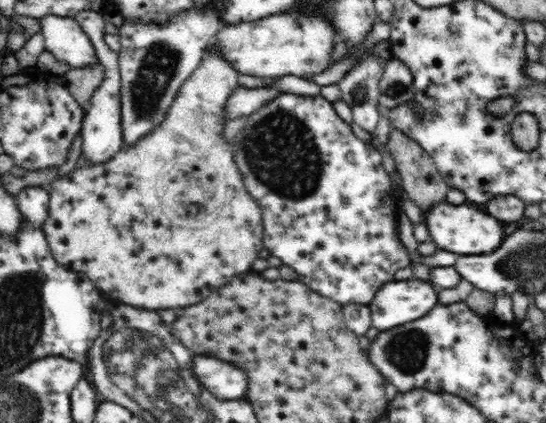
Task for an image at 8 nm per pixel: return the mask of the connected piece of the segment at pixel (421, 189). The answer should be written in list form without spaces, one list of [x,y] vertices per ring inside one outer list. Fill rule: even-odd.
[[[392,127],[386,147],[395,160],[397,172],[401,178],[400,188],[403,190],[404,198],[413,200],[416,206],[421,208],[423,218],[426,217],[428,210],[430,210],[434,204],[440,204],[440,202],[447,200],[449,186],[444,182],[433,158],[419,143]]]

